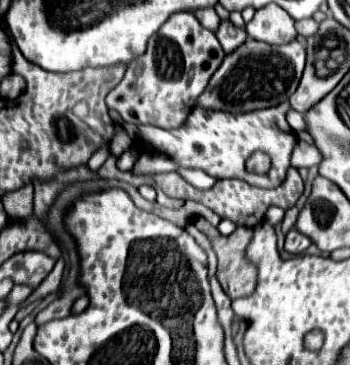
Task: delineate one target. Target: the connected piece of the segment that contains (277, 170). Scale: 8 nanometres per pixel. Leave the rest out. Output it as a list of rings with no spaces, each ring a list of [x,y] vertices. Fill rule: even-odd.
[[[281,102],[281,106],[273,106],[269,110],[253,110],[251,114],[225,114],[219,110],[205,110],[205,108],[195,108],[187,122],[179,128],[173,130],[161,130],[157,126],[137,126],[137,138],[133,142],[133,150],[139,156],[143,156],[145,152],[151,154],[165,154],[167,158],[171,158],[175,164],[179,164],[181,168],[199,168],[203,172],[207,172],[213,178],[241,178],[257,188],[277,188],[283,180],[285,180],[285,172],[291,166],[289,158],[291,158],[291,150],[297,142],[295,132],[291,130],[291,126],[285,120],[285,114],[289,110],[289,102]],[[255,150],[263,150],[271,156],[271,170],[269,174],[261,176],[261,174],[247,174],[245,172],[245,160],[255,152]]]

